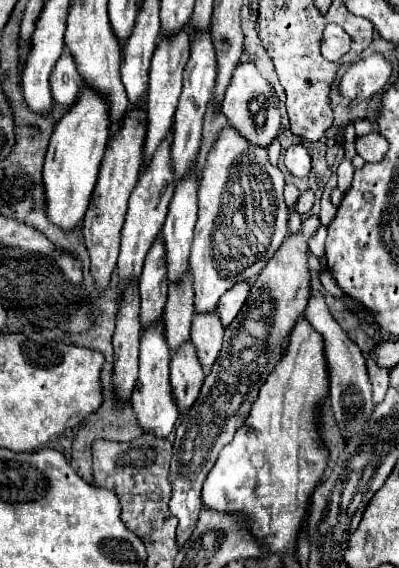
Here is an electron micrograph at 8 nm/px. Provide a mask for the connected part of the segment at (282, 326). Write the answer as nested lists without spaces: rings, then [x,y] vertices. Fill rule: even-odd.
[[[309,215],[303,221],[301,233],[293,233],[285,239],[279,251],[269,259],[263,267],[257,281],[251,285],[247,303],[233,319],[233,323],[225,329],[223,349],[215,367],[205,377],[199,399],[195,407],[183,417],[175,431],[173,441],[173,459],[169,471],[169,483],[173,487],[169,513],[179,521],[177,527],[177,547],[183,547],[187,539],[191,539],[195,531],[195,523],[199,519],[201,503],[201,487],[217,461],[219,451],[231,443],[235,431],[243,425],[249,415],[253,401],[267,375],[275,369],[279,361],[285,341],[295,325],[295,321],[303,315],[309,297],[311,297],[311,273],[307,263],[309,241],[317,233],[321,221],[317,215]]]

